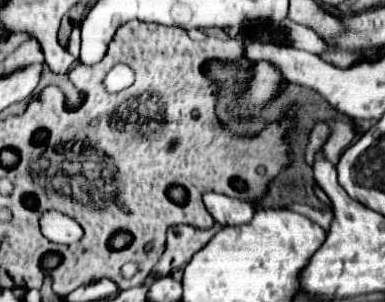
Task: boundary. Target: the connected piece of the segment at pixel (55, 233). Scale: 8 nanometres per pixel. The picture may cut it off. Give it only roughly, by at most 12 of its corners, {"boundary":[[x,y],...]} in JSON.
{"boundary":[[59,211],[43,213],[41,231],[51,241],[71,245],[83,229]]}

